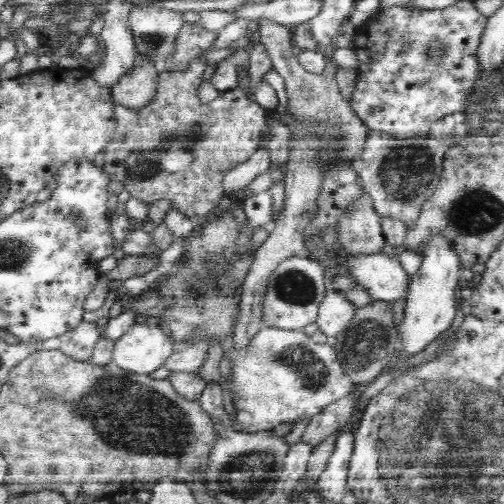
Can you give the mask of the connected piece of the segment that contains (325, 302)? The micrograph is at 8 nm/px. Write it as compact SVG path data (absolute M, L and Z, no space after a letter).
M329 289L320 303L315 322L324 334L336 337L352 322L356 309L340 291Z

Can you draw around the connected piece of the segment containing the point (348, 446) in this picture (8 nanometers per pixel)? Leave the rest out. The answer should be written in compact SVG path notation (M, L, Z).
M343 430L336 438L336 446L332 456L326 462L324 472L316 480L318 497L330 502L340 503L347 487L349 460L354 450L354 433Z

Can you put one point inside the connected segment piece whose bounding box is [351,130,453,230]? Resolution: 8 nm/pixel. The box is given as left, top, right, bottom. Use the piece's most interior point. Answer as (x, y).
(399, 175)

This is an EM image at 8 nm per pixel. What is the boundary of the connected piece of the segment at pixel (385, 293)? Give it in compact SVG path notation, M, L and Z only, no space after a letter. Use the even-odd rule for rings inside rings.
M384 253L346 255L342 262L345 272L366 288L373 299L390 302L406 299L410 278L398 257Z

